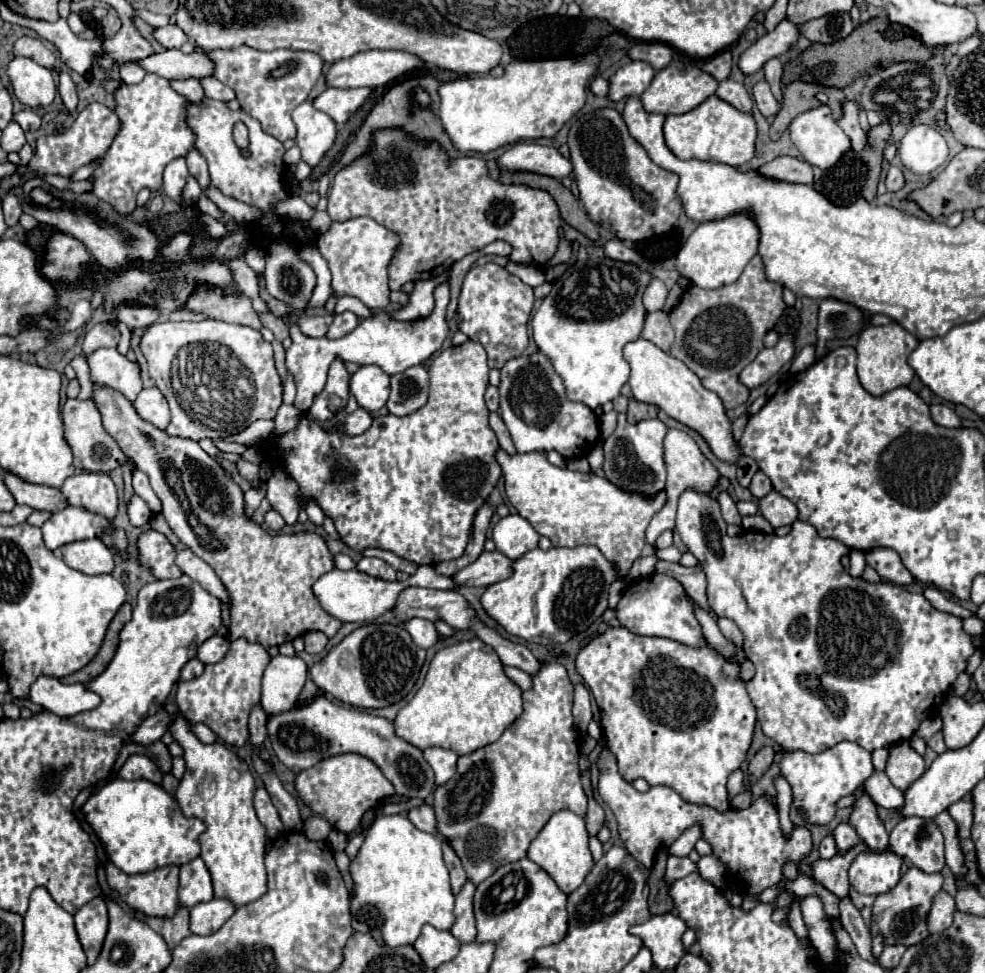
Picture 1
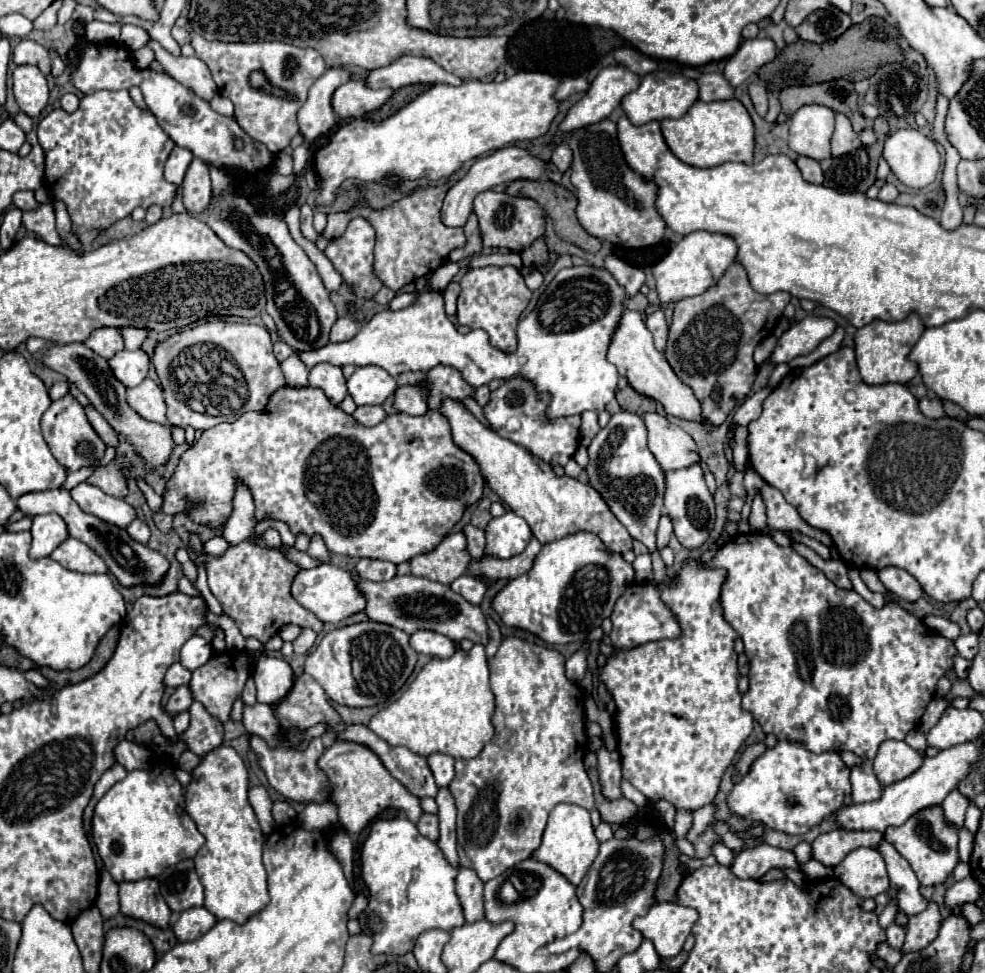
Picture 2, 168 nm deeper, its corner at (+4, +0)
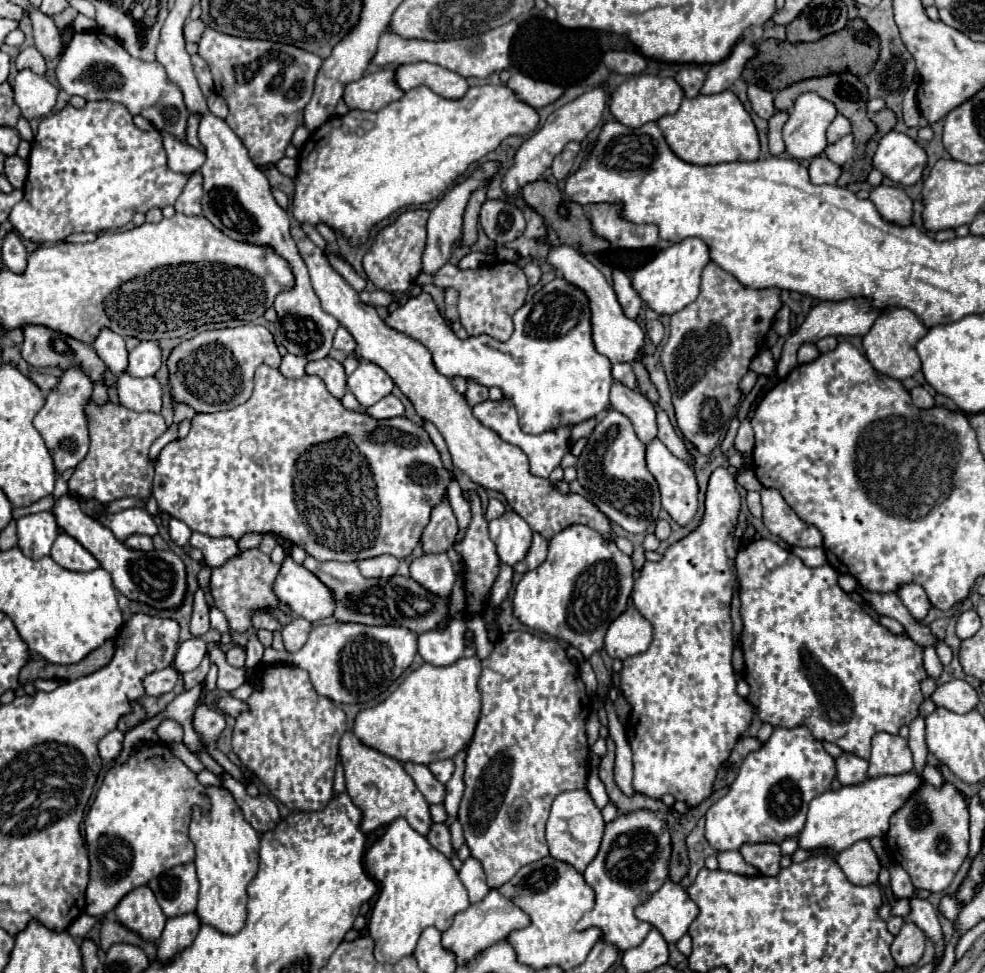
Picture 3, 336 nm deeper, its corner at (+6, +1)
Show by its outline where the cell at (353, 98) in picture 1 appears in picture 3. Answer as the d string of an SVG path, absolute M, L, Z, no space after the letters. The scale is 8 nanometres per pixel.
M385 68L375 74L365 74L361 80L351 82L345 88L343 100L349 108L377 112L403 96L403 90L395 82L395 70Z

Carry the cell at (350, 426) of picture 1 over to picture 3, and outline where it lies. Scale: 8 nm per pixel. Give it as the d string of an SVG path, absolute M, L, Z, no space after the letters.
M389 394L383 400L379 400L377 404L373 404L371 408L367 408L367 414L371 414L377 420L395 418L395 416L403 416L405 414L405 406L401 404L401 400L397 396Z

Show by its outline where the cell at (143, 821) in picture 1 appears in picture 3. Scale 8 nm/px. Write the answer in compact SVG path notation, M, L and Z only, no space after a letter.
M157 742L151 746L141 746L123 764L115 764L105 774L103 784L97 790L95 800L87 812L89 818L85 816L85 842L91 864L89 888L85 890L87 898L85 912L89 916L105 918L133 888L147 884L151 878L159 876L161 872L177 864L193 862L195 846L187 836L193 806L198 806L203 813L209 812L210 800L205 794L205 786L197 780L197 774L193 770L189 770L177 756L173 756L167 744Z

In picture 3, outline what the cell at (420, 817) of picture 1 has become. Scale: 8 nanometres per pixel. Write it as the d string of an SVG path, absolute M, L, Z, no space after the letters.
M433 824L431 832L427 834L427 840L431 842L433 848L437 848L441 854L445 854L447 858L451 858L455 854L453 846L451 846L451 836L449 836L449 828L445 824Z

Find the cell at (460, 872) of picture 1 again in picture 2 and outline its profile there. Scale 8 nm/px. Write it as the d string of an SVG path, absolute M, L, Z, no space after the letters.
M439 789L437 797L435 797L437 805L439 805L439 849L443 851L445 859L459 867L459 857L457 857L457 845L455 845L455 815L457 815L457 809L455 809L455 803L453 803L453 797L449 793L449 789Z

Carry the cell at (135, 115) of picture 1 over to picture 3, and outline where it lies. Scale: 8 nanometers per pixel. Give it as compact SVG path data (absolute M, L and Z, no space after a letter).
M107 100L87 102L85 108L73 108L67 104L61 112L43 118L31 144L27 162L29 174L25 180L25 196L13 206L9 220L17 234L35 244L61 242L73 232L123 228L131 222L135 212L147 212L151 208L175 204L189 180L189 176L171 172L167 168L167 154L157 130L139 130L133 124L133 116L127 112L127 108Z

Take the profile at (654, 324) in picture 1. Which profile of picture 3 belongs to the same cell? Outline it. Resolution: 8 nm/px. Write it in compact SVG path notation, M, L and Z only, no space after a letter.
M649 320L647 322L647 334L649 334L651 342L657 346L663 340L663 336L665 336L665 328L663 328L661 320Z

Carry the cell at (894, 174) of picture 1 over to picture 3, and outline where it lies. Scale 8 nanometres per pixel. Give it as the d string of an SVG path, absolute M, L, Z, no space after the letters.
M877 186L871 190L869 200L875 204L881 218L889 224L909 226L913 222L913 200L897 186Z

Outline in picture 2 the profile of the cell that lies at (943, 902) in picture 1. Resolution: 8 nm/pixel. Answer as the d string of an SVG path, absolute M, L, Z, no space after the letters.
M929 901L927 909L923 913L917 913L915 917L909 919L907 937L905 937L901 951L909 953L909 951L919 951L919 949L927 947L931 941L935 941L935 937L939 935L939 929L941 929L939 905Z

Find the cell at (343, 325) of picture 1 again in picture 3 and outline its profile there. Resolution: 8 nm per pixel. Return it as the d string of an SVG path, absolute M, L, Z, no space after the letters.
M339 326L339 330L337 330L337 334L335 334L335 340L333 340L333 348L337 348L337 350L341 350L343 354L353 354L355 352L355 338L343 328L343 326Z

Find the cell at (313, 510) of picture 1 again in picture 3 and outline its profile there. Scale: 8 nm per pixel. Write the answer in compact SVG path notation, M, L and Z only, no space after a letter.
M311 556L305 558L303 566L333 592L333 618L337 622L357 622L367 626L403 626L423 634L435 630L443 616L449 612L449 600L427 592L415 580L403 578L399 574L391 578L365 578L361 576L355 562L317 562Z

